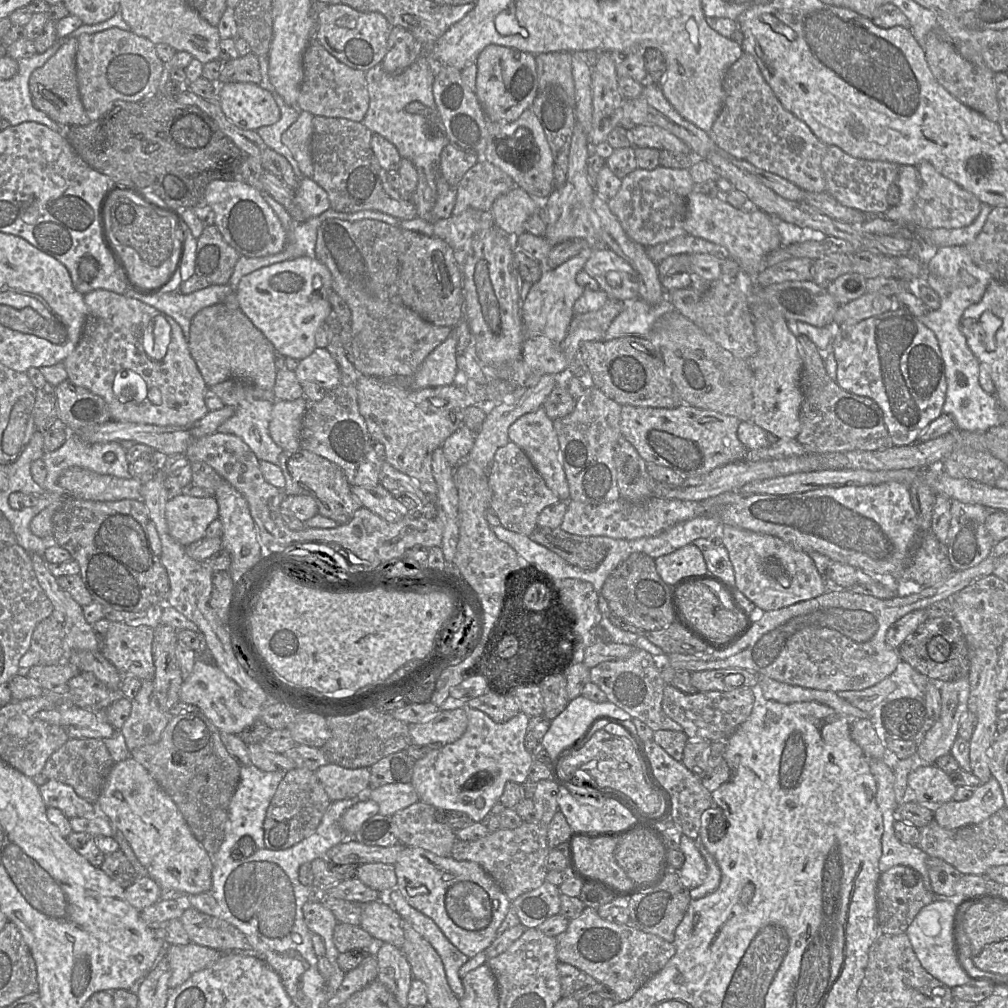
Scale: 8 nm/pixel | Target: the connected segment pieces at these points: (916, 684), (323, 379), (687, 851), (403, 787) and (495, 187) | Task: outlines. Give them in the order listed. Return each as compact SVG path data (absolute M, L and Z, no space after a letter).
M900 660L895 671L889 677L895 682L897 688L886 697L888 704L901 698L924 701L924 691L931 681L927 676Z
M316 347L311 355L299 361L295 373L301 384L311 381L326 391L335 389L341 382L339 366L326 348Z
M684 834L681 836L680 850L684 854L685 862L678 873L683 885L690 890L704 882L707 876L707 865L694 841Z
M391 783L375 789L368 787L364 796L375 801L379 805L379 813L387 816L419 801L418 793L411 783Z
M480 159L456 187L452 215L459 215L469 208L490 211L496 199L513 187L518 186L507 174L485 159Z

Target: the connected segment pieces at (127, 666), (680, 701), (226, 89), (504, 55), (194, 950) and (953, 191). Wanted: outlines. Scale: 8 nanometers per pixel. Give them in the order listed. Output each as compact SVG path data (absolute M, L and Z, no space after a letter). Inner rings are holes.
M110 622L101 652L124 675L153 680L155 665L152 653L154 629L147 625L132 626Z
M666 685L662 698L662 709L672 720L682 726L689 739L718 740L728 738L751 714L754 694L750 687L732 691L698 691L693 694Z
M233 82L218 85L222 112L236 127L257 131L279 121L280 109L272 94L259 84Z
M491 44L483 49L475 64L477 66L475 95L486 117L490 121L500 124L511 123L517 120L525 110L531 109L538 92L535 55L513 48Z
M193 943L167 945L166 956L171 970L168 982L169 989L175 990L194 973L212 966L222 954L215 949Z
M930 162L916 166L922 180L913 207L913 223L916 226L937 229L954 229L970 225L978 216L982 202L971 192L939 173Z

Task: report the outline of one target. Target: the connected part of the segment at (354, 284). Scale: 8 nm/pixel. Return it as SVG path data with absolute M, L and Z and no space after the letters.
M330 218L323 221L318 228L315 258L328 268L333 290L347 303L351 311L353 365L360 375L411 377L425 358L442 344L454 329L434 325L403 304L397 287L401 235L402 229L399 226L373 219L351 222Z

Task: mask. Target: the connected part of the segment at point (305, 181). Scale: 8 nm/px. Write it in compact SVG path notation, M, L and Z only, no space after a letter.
M307 177L299 180L295 197L296 204L306 220L318 217L331 207L326 191Z

